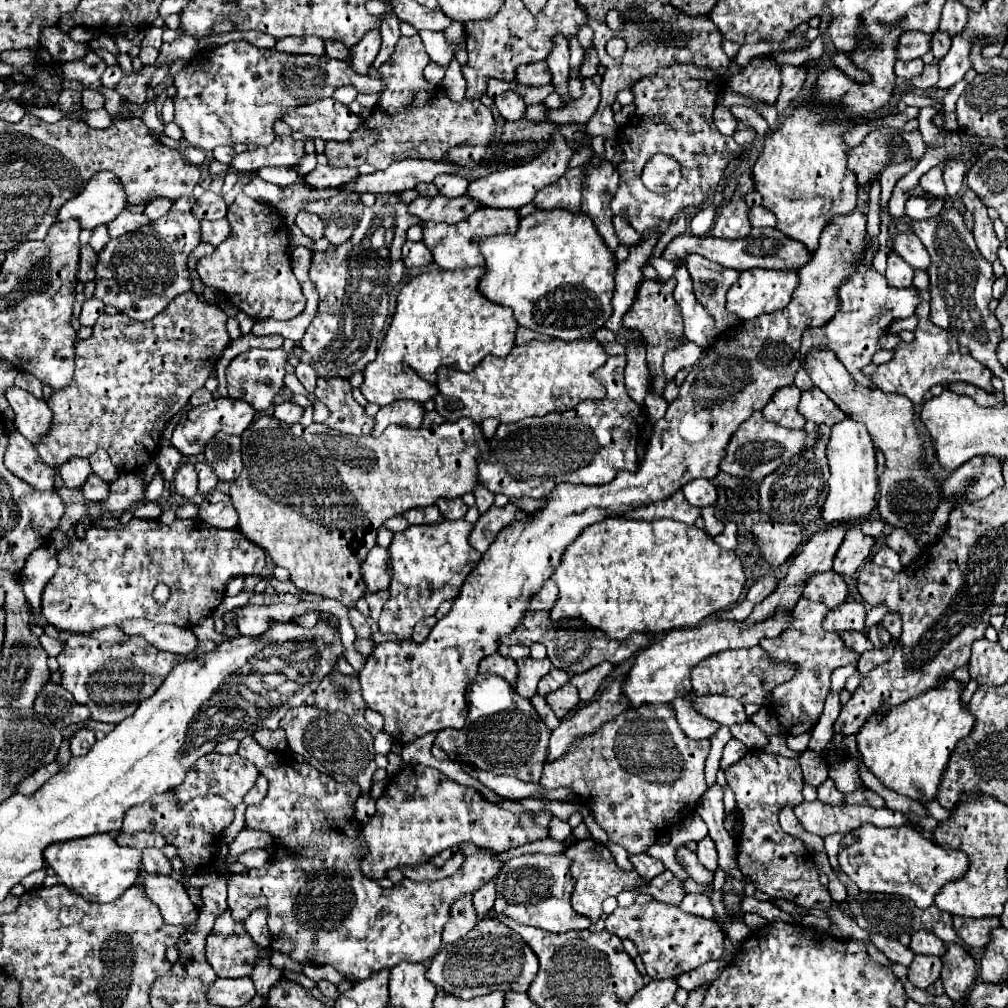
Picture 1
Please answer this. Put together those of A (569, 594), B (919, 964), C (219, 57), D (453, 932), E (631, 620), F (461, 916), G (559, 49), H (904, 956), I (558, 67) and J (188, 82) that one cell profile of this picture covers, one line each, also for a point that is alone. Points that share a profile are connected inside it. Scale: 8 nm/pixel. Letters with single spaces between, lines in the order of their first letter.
A E
B
C J
D F
G I
H

